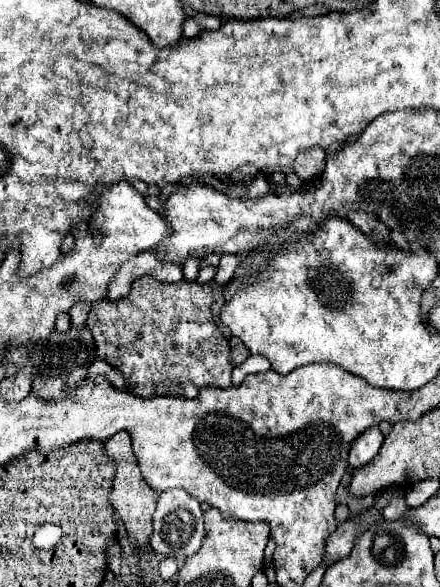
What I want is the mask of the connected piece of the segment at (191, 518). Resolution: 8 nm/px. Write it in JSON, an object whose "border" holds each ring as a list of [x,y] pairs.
{"border":[[[185,490],[161,492],[153,516],[153,534],[149,540],[153,552],[161,556],[173,556],[175,560],[179,560],[179,564],[183,564],[187,556],[195,554],[201,548],[203,538],[205,538],[205,530],[203,530],[203,512],[199,502],[193,496],[189,496]]]}

